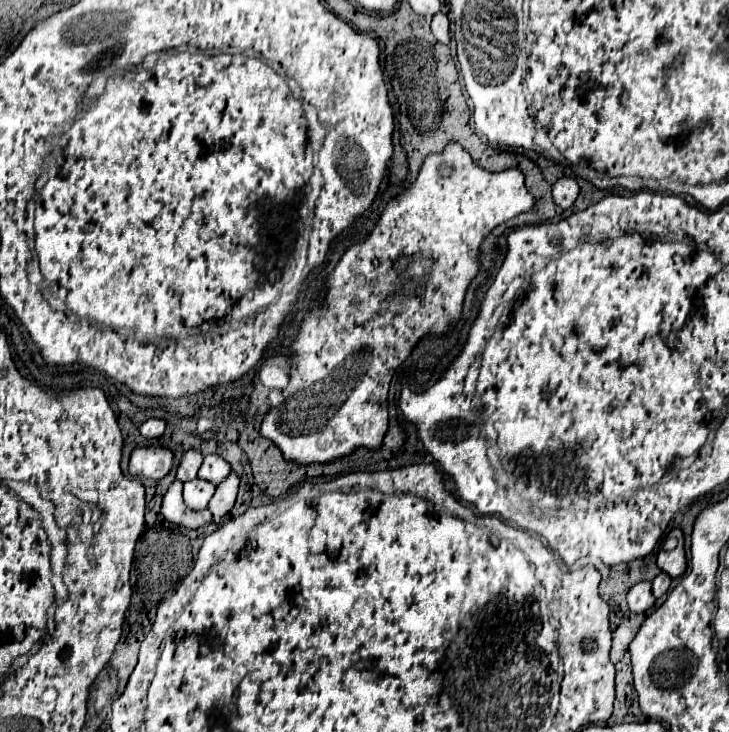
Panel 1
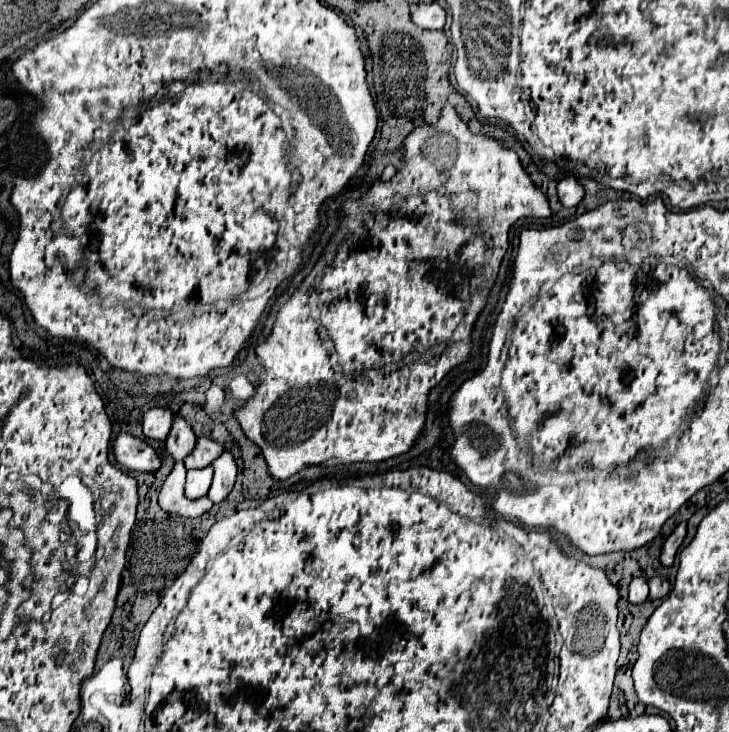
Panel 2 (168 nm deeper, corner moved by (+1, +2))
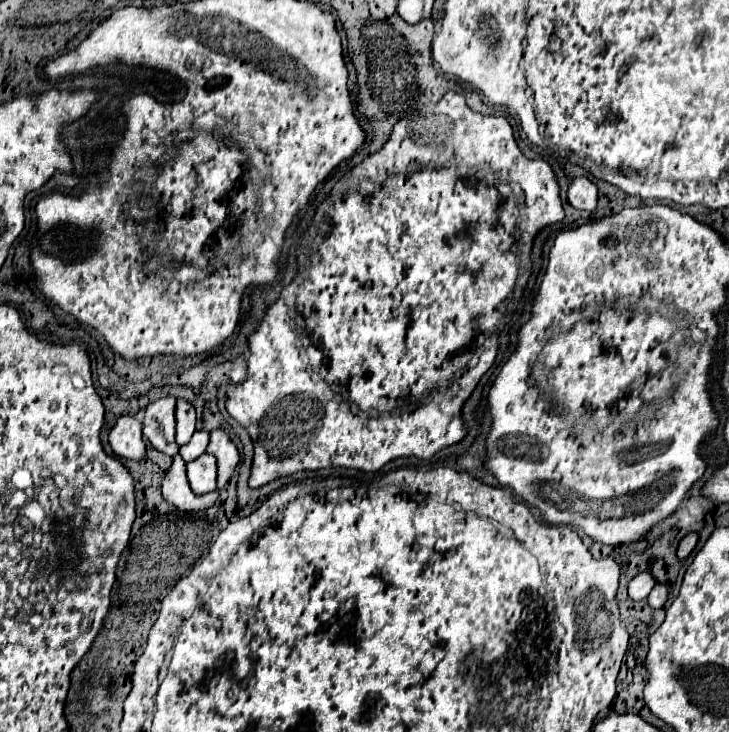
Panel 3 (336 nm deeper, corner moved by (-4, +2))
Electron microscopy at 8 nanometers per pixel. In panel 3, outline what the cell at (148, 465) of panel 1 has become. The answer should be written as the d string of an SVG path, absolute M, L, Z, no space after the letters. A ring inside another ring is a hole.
M130 414L118 418L116 426L108 434L108 442L114 454L124 460L144 460L146 458L146 444L142 440L142 424Z

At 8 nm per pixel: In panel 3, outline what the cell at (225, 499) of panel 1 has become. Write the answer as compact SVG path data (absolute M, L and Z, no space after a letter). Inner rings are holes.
M214 430L214 432L210 432L210 444L208 444L206 452L216 456L216 460L218 460L218 492L220 492L228 484L228 480L232 478L232 474L240 462L238 450L224 430Z

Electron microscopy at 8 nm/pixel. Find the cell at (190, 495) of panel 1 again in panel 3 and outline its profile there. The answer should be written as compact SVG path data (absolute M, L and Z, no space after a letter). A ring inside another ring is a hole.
M202 454L198 460L186 464L190 488L196 494L206 494L216 490L216 458L212 454Z

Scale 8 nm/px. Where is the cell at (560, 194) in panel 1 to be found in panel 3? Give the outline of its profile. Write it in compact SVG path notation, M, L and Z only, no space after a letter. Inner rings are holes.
M584 176L574 178L568 188L568 202L580 210L594 210L598 200L598 188Z

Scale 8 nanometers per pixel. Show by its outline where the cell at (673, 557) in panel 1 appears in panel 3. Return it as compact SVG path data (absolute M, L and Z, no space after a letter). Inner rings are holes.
M690 532L690 534L686 534L682 540L680 540L680 544L678 544L678 550L676 550L676 556L678 556L678 560L684 560L692 550L694 550L694 546L696 546L696 542L698 542L698 534L696 532Z

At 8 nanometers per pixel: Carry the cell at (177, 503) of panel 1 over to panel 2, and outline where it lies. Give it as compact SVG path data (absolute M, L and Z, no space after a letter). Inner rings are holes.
M175 462L171 474L167 476L167 480L163 482L163 488L159 492L159 506L169 512L169 514L179 514L179 516L187 516L187 518L197 518L201 514L205 514L207 510L211 510L213 502L209 498L199 498L199 500L189 500L183 494L183 486L185 486L185 468L183 462Z

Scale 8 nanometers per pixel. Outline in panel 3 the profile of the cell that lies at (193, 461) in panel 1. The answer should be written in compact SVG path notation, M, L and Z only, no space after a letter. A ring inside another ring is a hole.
M178 400L176 404L176 444L184 446L196 432L196 412L194 406L186 400Z

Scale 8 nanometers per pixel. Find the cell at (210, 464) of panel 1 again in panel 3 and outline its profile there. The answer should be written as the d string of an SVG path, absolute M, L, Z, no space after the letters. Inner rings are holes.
M198 430L198 432L192 436L192 440L190 440L186 446L180 448L182 458L184 458L186 462L192 462L192 460L196 460L198 456L202 456L202 454L206 452L206 448L208 448L208 436L210 436L208 432Z

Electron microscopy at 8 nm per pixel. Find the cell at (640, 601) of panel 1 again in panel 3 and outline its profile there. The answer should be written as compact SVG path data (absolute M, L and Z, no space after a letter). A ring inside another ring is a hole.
M642 572L642 574L638 574L638 576L634 576L630 580L630 584L628 584L628 596L632 600L644 600L652 592L654 586L656 586L656 580L652 578L652 574L650 572Z

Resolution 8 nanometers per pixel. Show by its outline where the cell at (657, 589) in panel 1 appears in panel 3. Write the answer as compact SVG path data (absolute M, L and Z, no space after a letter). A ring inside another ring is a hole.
M656 584L648 596L648 604L652 608L662 608L666 604L666 600L668 600L668 588L664 584Z

